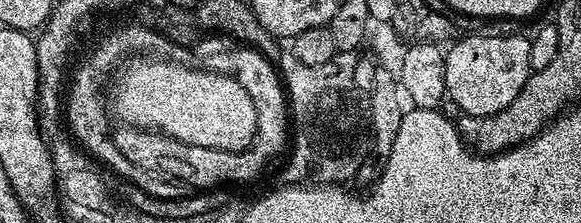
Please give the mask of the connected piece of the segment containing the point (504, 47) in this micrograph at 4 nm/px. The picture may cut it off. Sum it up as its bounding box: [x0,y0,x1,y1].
[445,21,557,121]

